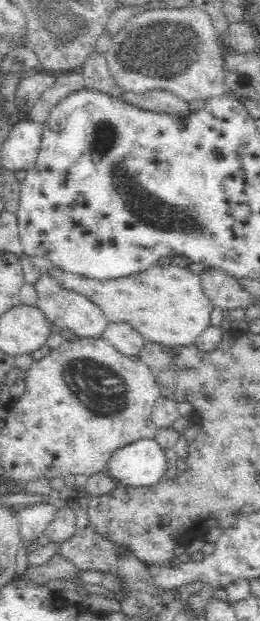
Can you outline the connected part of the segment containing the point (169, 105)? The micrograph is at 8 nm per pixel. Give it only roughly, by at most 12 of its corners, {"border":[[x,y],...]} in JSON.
{"border":[[162,90],[124,92],[122,100],[152,112],[184,115],[185,100]]}

